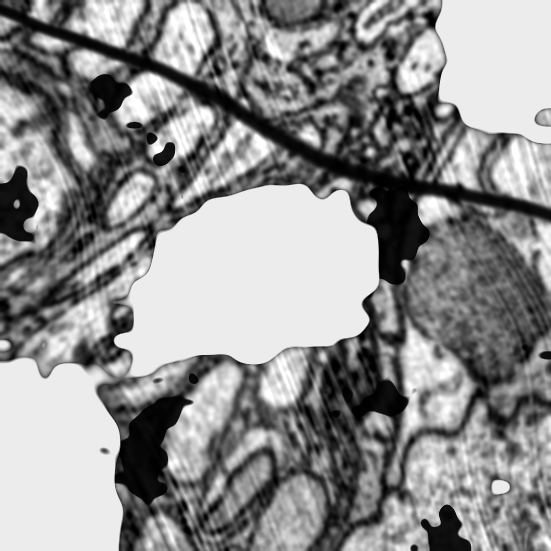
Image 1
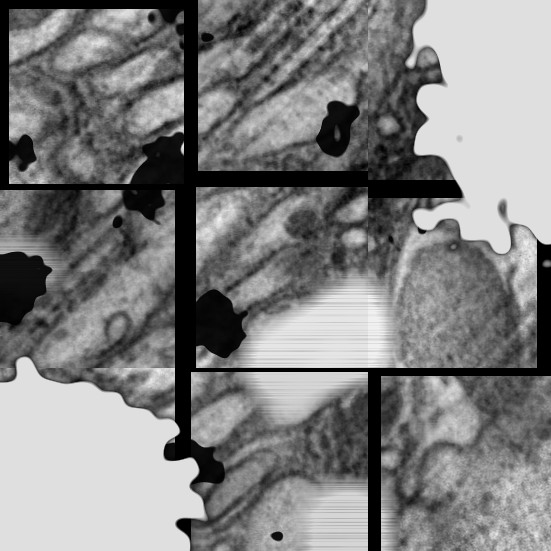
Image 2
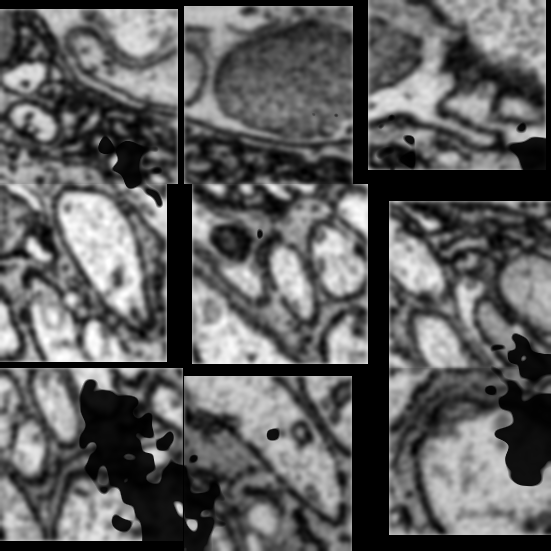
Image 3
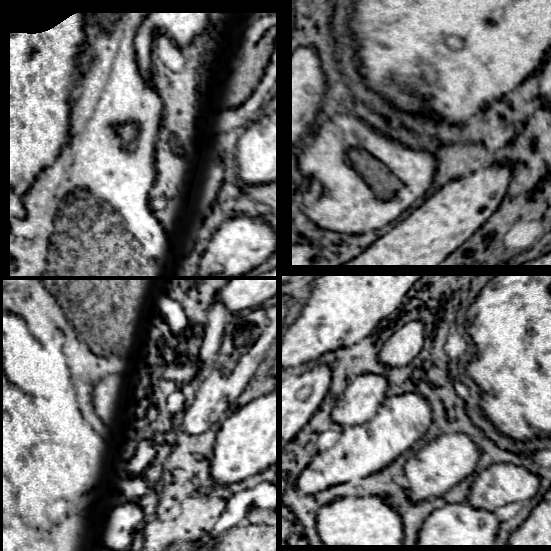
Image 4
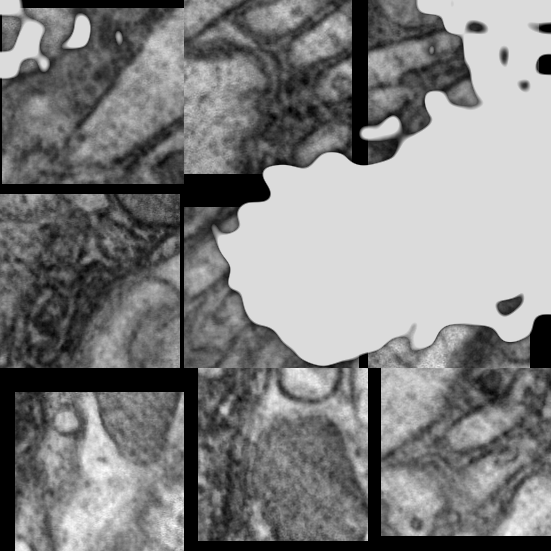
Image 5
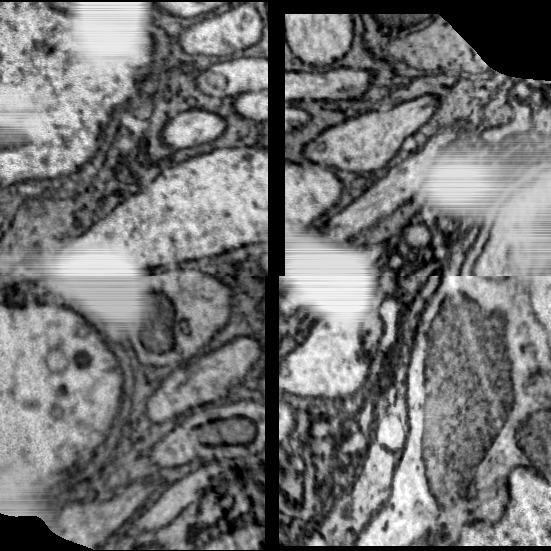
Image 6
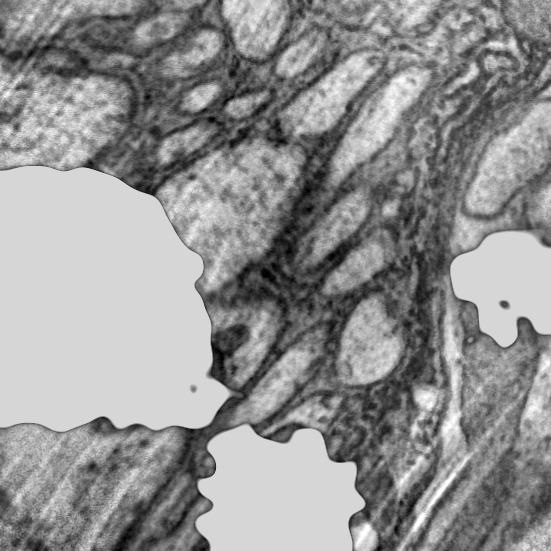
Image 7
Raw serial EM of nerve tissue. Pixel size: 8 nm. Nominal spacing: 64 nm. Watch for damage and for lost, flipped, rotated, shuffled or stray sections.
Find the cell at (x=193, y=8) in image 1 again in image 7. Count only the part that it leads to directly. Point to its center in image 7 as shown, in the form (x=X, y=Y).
(x=259, y=16)

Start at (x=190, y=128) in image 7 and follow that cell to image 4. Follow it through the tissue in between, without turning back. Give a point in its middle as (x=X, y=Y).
(x=401, y=346)

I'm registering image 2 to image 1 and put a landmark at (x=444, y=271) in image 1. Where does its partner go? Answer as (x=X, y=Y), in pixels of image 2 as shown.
(x=425, y=296)

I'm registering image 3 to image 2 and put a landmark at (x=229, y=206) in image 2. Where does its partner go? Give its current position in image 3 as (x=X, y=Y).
(x=216, y=327)

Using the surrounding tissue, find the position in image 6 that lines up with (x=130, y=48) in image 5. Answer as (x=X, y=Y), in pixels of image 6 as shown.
(x=139, y=184)

